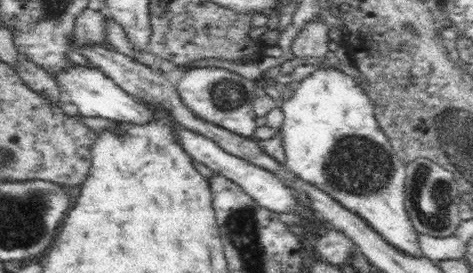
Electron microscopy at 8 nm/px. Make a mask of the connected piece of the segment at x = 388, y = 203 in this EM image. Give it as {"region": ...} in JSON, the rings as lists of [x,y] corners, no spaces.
{"region":[[[331,65],[327,68],[317,68],[312,75],[294,86],[293,95],[283,101],[281,110],[284,120],[279,137],[284,147],[285,169],[331,196],[344,209],[356,213],[396,250],[408,256],[423,256],[418,245],[419,232],[412,226],[404,206],[405,166],[400,161],[396,147],[388,141],[378,125],[374,117],[373,102],[357,83],[357,79],[347,76]]]}

